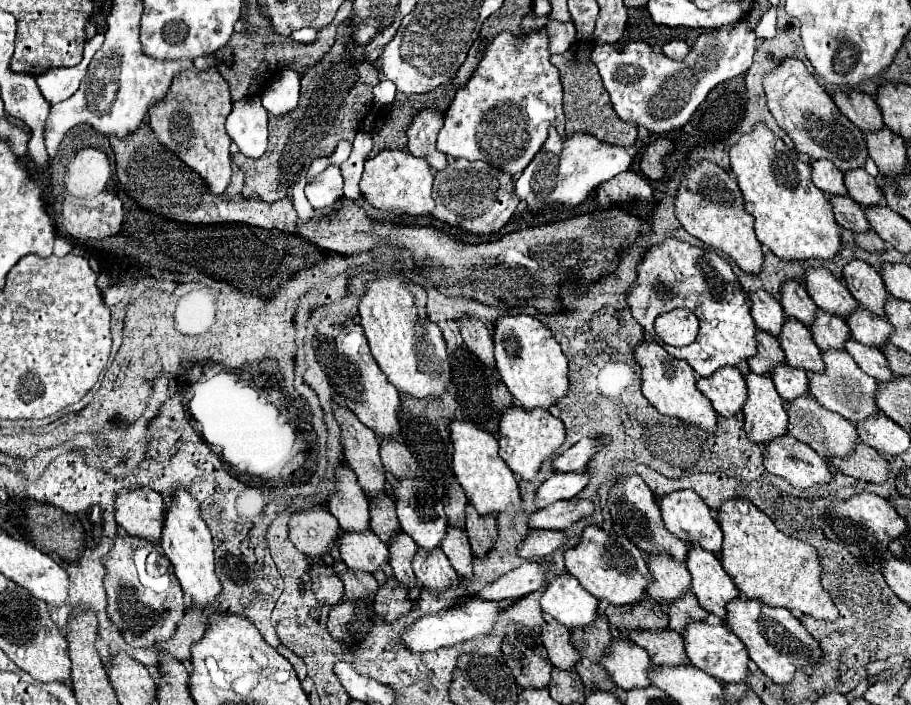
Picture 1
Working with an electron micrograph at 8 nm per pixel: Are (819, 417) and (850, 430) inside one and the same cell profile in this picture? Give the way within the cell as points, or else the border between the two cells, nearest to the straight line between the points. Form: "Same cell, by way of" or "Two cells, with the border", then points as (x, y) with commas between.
Same cell, by way of (835, 424)

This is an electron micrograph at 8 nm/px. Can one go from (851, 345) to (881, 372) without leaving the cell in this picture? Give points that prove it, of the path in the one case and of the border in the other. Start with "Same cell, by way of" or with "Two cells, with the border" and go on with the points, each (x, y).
Same cell, by way of (866, 361)

